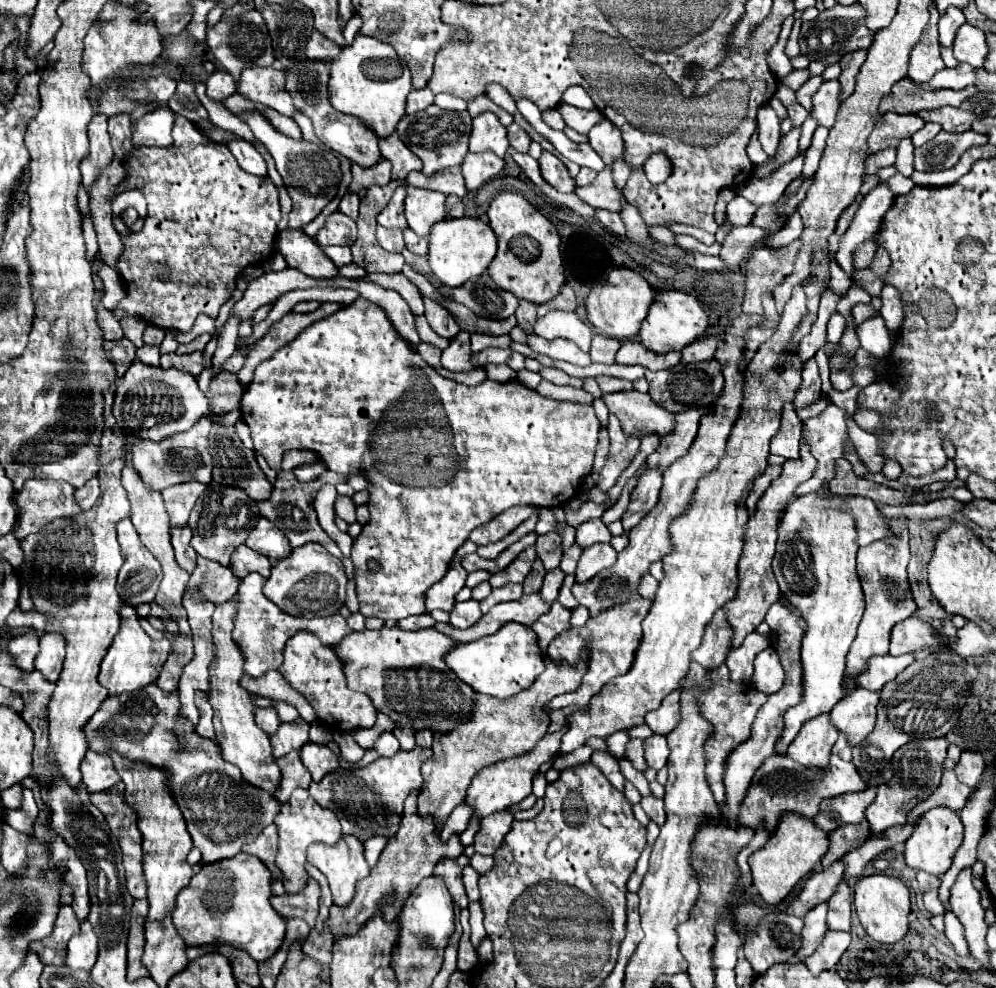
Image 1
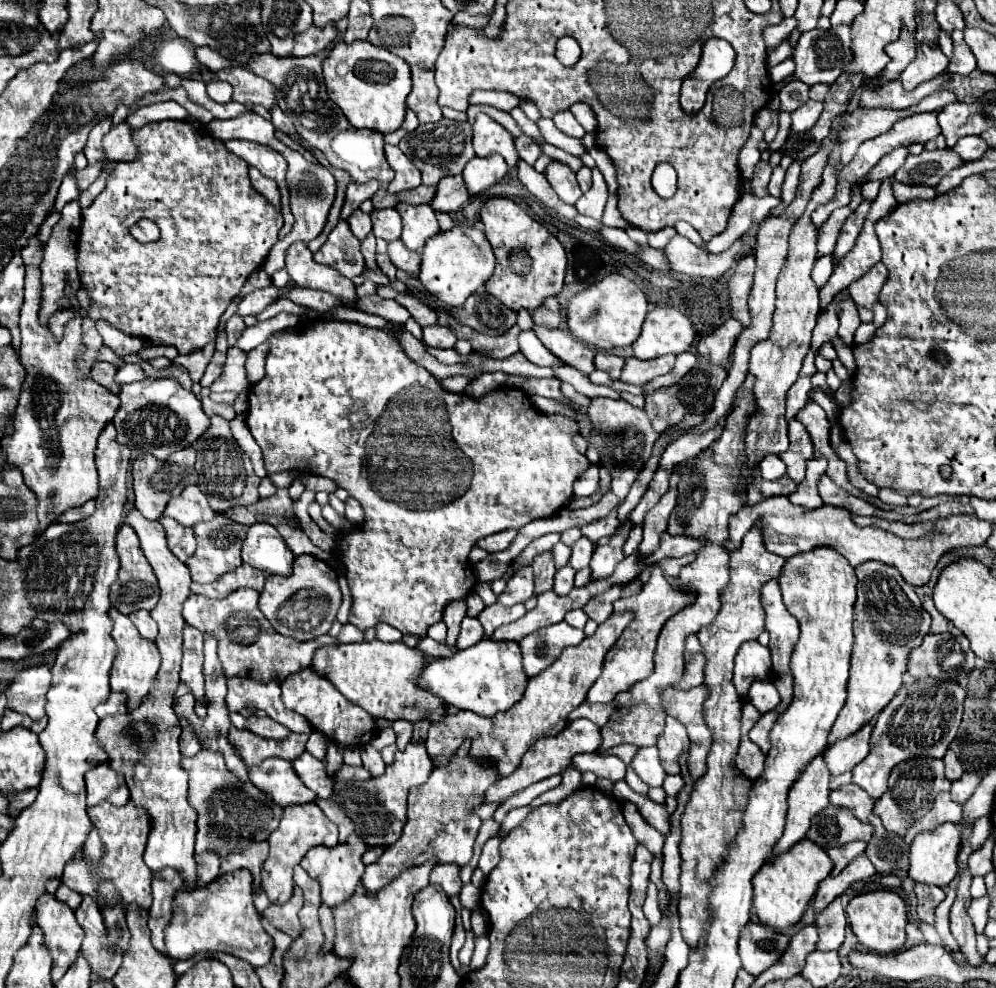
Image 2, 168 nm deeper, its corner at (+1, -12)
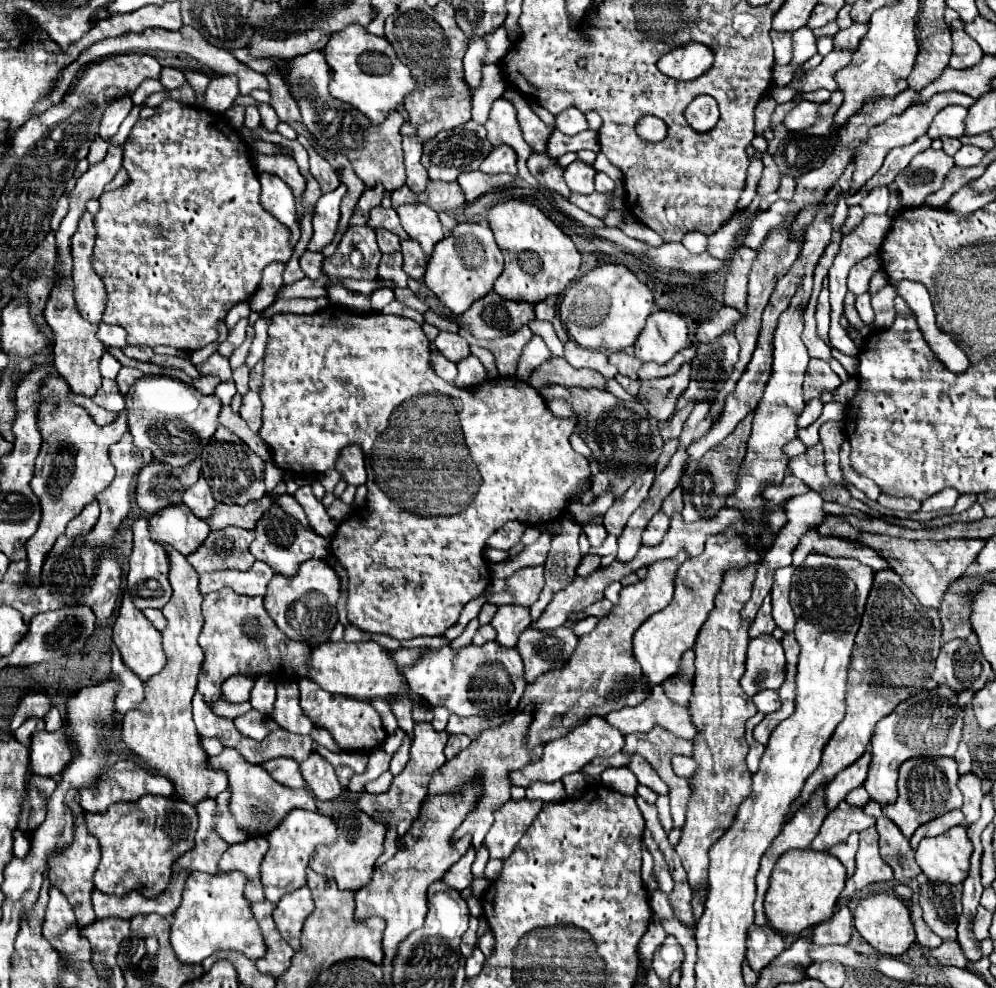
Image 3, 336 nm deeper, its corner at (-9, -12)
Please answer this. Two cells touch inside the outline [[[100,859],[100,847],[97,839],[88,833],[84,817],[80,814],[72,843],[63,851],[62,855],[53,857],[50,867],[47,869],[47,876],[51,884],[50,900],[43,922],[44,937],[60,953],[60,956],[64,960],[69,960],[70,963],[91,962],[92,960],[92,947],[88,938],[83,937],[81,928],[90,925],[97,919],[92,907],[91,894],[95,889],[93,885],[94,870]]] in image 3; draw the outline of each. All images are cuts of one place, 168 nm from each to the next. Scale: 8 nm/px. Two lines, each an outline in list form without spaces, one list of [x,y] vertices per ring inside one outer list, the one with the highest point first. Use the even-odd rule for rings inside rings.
[[[80,814],[78,815],[78,823],[72,843],[63,851],[62,855],[53,857],[50,861],[50,867],[47,869],[47,876],[50,879],[51,886],[58,888],[74,908],[74,913],[81,928],[90,925],[97,919],[92,907],[91,894],[95,889],[93,885],[94,870],[96,870],[100,859],[100,847],[97,844],[97,839],[88,833],[84,817]]]
[[[50,886],[50,900],[45,911],[43,935],[64,960],[91,962],[92,947],[83,937],[74,908],[58,888]]]

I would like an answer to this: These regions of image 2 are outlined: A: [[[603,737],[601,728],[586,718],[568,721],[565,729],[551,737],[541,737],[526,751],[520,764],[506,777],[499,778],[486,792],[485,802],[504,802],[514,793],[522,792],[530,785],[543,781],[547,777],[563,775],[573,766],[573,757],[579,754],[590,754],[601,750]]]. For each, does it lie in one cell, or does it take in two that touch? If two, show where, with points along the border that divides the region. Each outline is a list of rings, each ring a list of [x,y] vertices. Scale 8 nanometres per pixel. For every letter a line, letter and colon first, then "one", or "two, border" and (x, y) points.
A: one

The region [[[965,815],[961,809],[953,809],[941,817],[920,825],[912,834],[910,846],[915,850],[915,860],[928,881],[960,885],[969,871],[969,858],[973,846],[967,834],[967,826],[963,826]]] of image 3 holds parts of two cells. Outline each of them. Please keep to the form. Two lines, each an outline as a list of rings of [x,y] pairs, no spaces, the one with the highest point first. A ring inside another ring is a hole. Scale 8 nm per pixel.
[[[961,809],[948,811],[948,813],[944,813],[941,817],[920,825],[920,828],[916,829],[916,832],[912,834],[910,846],[916,850],[922,838],[935,837],[945,833],[951,827],[963,825],[964,820],[965,815]]]
[[[954,826],[935,837],[922,838],[915,860],[928,881],[960,885],[969,871],[973,846],[967,826]]]

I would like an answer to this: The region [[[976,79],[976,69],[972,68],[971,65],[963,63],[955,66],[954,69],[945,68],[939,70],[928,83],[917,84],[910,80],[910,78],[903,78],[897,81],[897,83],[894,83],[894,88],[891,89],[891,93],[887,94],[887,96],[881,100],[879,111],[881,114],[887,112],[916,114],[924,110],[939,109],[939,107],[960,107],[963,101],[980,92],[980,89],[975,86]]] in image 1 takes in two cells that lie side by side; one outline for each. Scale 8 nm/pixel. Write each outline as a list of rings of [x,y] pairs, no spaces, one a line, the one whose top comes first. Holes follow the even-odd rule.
[[[961,63],[959,66],[955,66],[954,69],[945,68],[939,70],[939,72],[932,77],[931,81],[923,83],[922,86],[927,90],[961,90],[970,85],[975,85],[976,79],[976,69],[972,68],[971,65]]]
[[[903,78],[894,83],[891,93],[881,100],[879,111],[881,114],[887,112],[916,114],[924,110],[939,109],[939,107],[960,107],[963,101],[978,92],[980,89],[975,85],[961,90],[927,90],[922,84],[917,84],[910,78]]]

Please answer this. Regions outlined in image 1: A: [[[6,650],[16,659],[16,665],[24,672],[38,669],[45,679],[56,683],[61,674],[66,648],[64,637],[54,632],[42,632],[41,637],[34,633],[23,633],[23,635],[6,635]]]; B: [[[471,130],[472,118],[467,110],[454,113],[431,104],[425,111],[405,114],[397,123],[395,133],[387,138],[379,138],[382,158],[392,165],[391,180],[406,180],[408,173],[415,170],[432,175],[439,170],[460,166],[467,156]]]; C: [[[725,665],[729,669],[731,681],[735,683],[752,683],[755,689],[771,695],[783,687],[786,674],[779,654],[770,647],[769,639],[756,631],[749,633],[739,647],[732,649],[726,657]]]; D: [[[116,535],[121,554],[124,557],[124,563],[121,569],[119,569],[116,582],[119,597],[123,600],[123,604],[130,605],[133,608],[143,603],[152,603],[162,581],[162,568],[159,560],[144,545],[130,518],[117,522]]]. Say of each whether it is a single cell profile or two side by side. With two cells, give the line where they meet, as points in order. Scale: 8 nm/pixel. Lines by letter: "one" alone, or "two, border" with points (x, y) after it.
A: two, border (40, 637), (39, 649), (33, 661), (34, 668)
B: two, border (397, 132), (402, 142), (423, 163), (422, 170)
C: two, border (769, 646), (765, 647), (753, 659), (751, 682)
D: one

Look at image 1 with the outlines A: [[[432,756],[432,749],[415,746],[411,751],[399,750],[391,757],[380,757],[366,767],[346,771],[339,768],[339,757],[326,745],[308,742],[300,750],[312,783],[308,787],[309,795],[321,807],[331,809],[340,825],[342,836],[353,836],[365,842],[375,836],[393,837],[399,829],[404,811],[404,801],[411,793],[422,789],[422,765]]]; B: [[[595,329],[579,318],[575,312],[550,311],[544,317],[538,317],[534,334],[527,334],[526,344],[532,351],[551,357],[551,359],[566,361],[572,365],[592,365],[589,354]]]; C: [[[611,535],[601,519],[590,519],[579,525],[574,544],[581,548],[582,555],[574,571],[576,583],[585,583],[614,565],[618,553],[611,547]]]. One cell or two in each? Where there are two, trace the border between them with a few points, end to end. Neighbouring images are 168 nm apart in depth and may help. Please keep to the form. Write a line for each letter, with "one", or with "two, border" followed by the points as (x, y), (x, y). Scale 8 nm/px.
A: two, border (338, 768), (328, 772), (320, 780), (312, 781)
B: two, border (534, 334), (543, 336), (548, 340), (557, 337), (572, 340), (584, 352), (588, 353)
C: two, border (609, 542), (596, 542), (582, 550)

